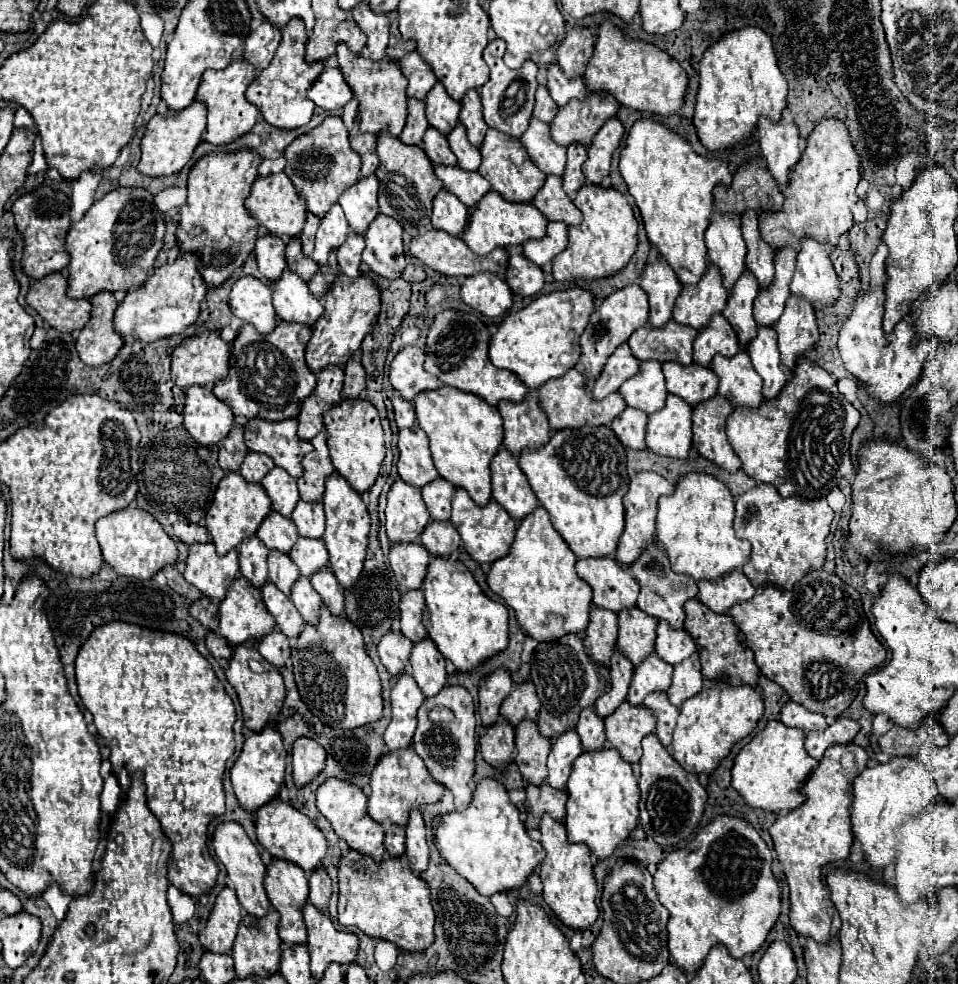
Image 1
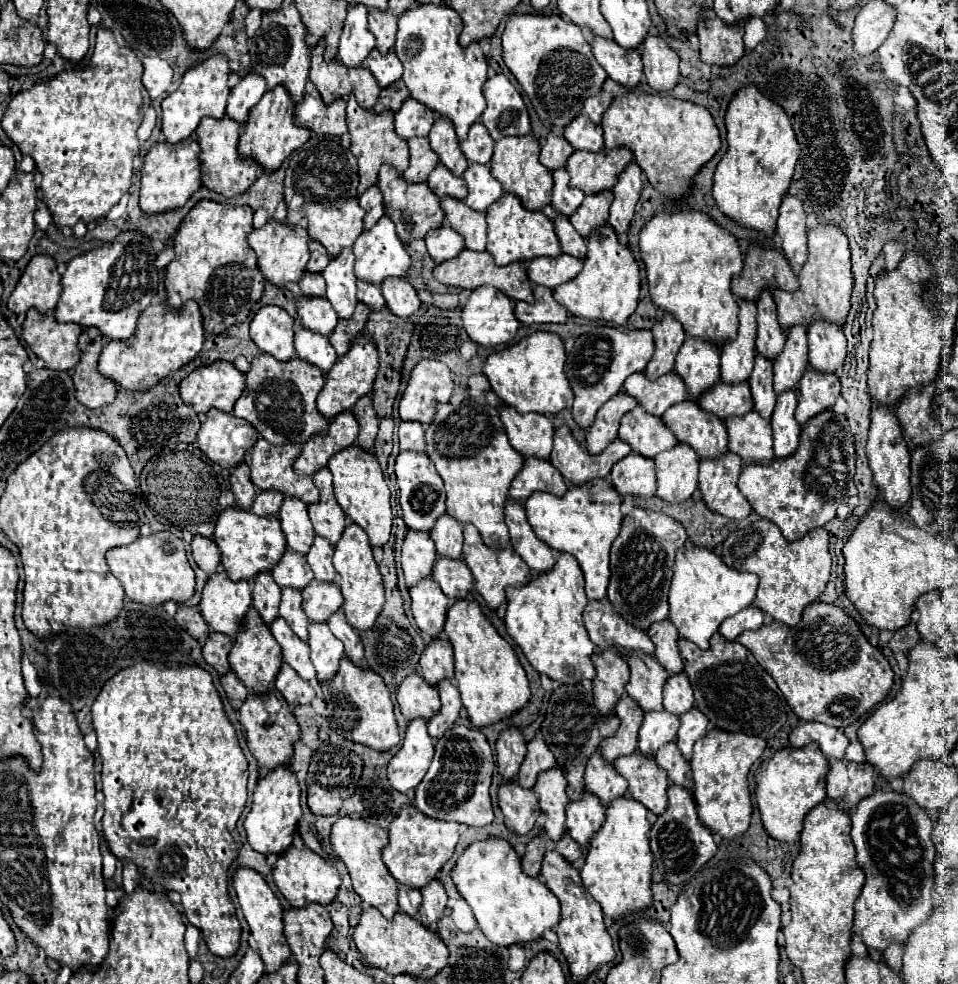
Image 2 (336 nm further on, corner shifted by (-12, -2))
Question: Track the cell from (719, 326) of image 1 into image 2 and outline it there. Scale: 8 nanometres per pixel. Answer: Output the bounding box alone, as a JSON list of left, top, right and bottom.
[698,382,754,420]

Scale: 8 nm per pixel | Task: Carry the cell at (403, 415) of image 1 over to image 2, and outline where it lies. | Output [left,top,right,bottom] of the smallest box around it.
[398,422,424,450]

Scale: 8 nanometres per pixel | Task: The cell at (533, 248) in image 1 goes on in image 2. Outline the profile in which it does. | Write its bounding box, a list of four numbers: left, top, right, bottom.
[528,254,584,288]

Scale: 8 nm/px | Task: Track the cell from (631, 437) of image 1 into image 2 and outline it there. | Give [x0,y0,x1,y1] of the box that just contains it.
[610,454,656,498]

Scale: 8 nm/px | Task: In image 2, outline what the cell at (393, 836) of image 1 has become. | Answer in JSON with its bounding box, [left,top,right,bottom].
[400,886,422,916]

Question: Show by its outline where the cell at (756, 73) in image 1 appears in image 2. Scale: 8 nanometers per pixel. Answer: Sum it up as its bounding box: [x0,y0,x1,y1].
[712,86,800,234]

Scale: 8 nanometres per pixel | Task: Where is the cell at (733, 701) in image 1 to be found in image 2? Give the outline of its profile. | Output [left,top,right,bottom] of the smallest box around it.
[690,730,766,838]

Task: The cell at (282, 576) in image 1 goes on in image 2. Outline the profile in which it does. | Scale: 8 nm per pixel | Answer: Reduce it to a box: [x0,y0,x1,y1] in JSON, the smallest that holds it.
[280,590,308,640]

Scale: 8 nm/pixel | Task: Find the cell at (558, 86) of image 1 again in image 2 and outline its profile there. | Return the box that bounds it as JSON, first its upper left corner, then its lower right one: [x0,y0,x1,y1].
[564,114,604,150]

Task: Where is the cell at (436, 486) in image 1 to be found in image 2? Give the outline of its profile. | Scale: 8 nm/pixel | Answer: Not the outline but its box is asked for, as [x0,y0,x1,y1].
[430,514,462,558]

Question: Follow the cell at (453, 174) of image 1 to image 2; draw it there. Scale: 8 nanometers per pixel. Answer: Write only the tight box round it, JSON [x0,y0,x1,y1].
[442,198,486,252]

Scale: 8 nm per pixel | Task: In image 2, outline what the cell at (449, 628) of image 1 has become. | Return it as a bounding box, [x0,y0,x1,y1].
[444,600,528,728]

